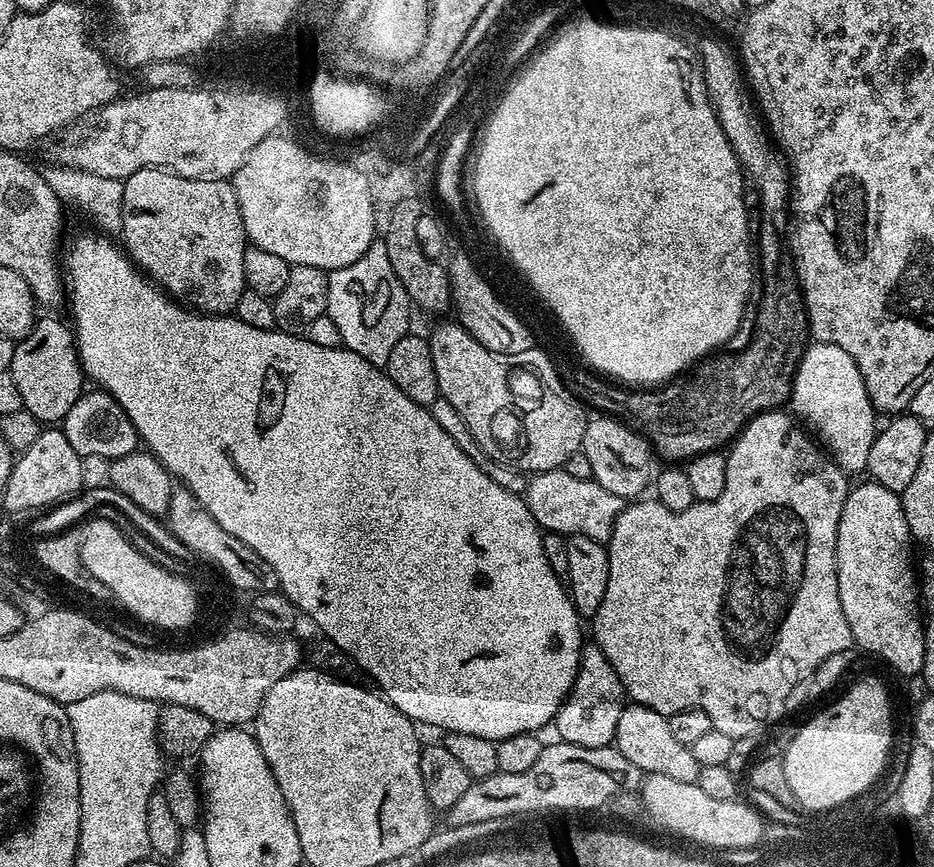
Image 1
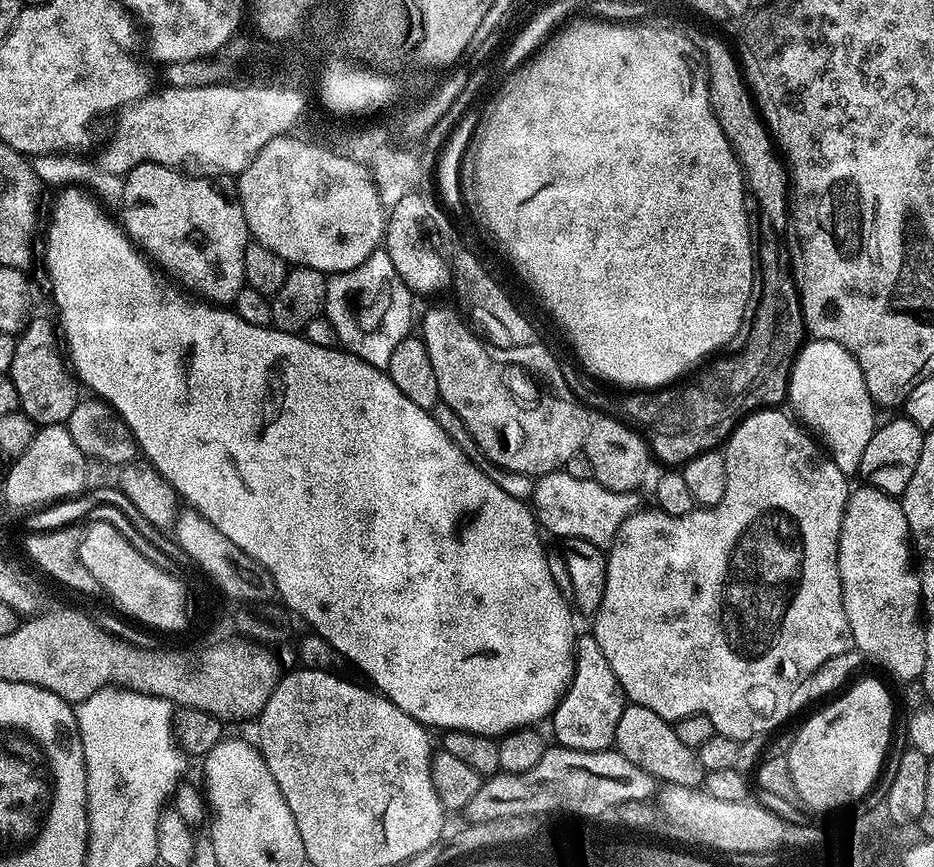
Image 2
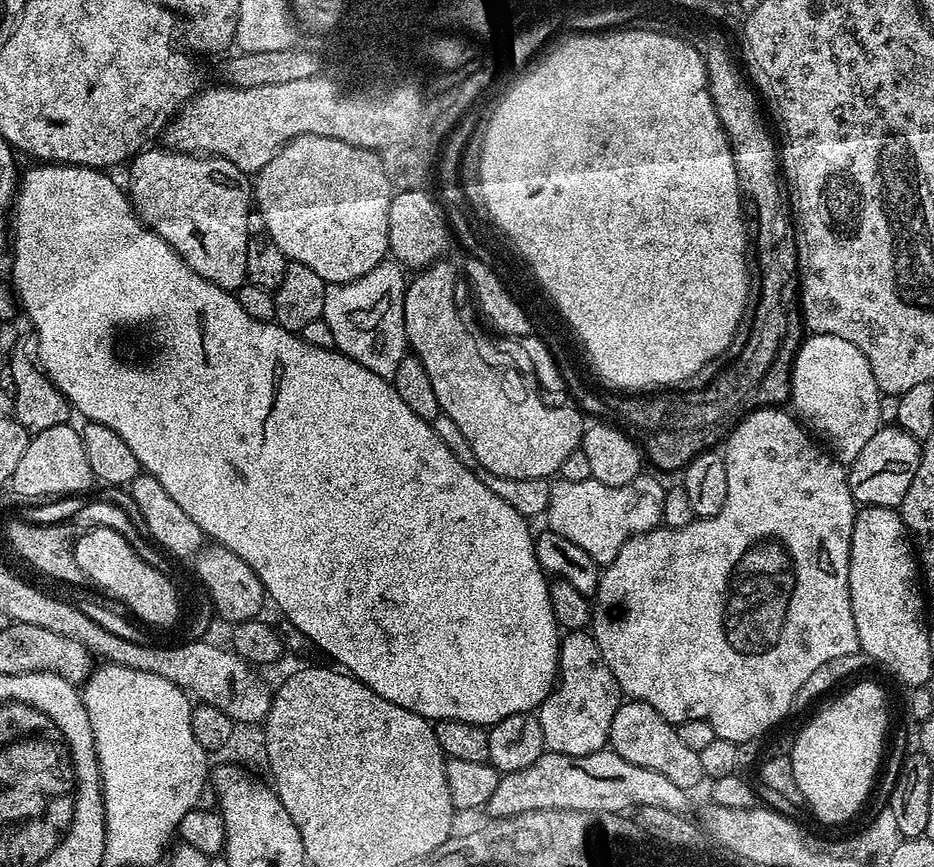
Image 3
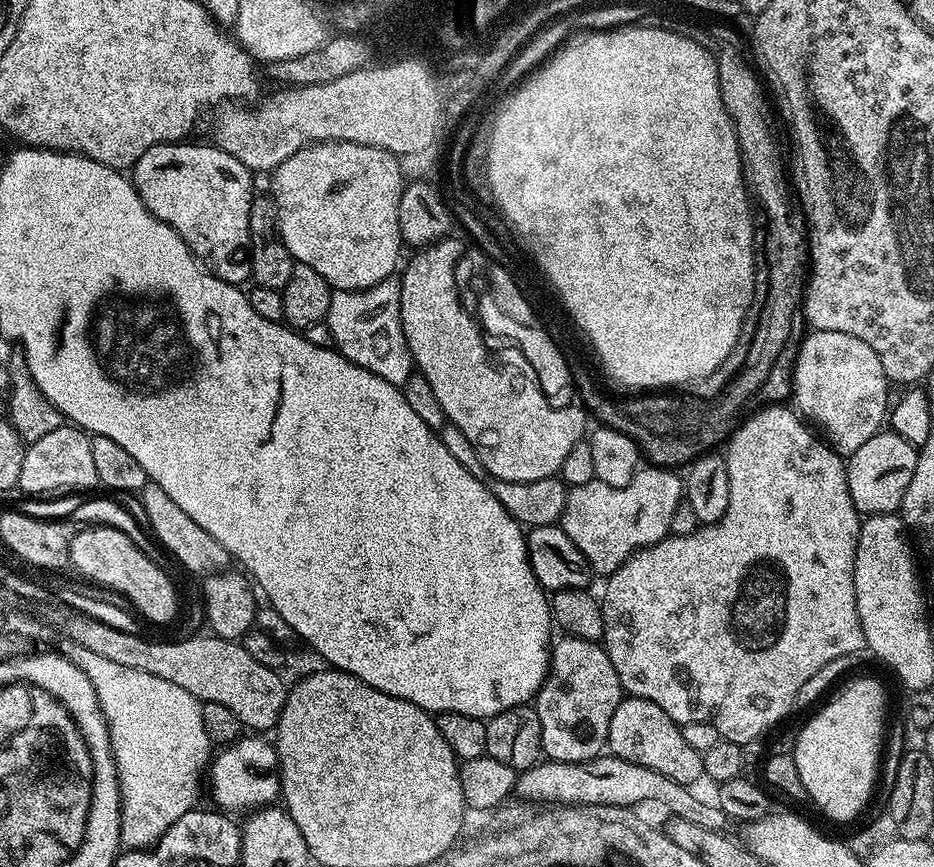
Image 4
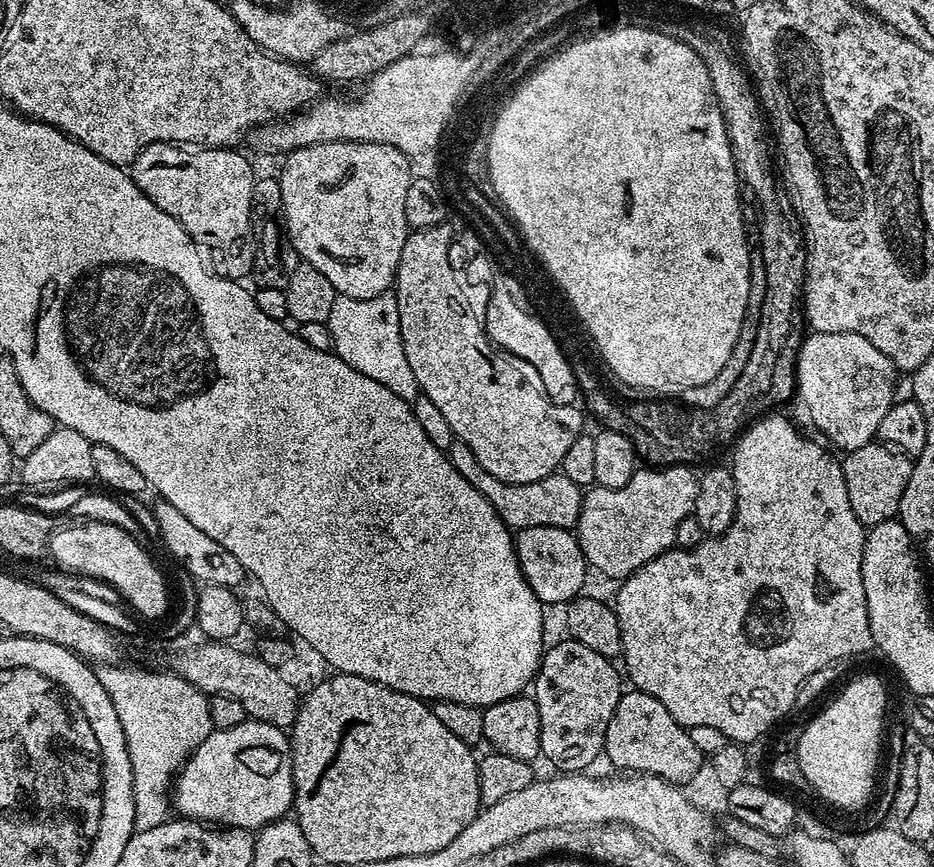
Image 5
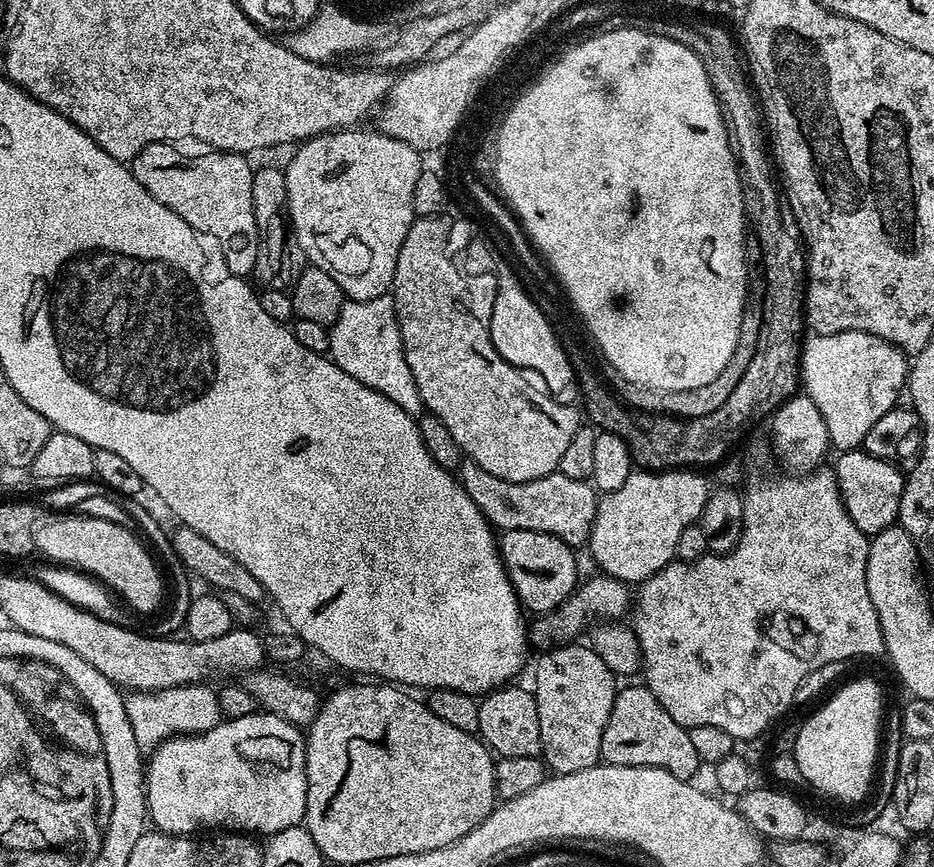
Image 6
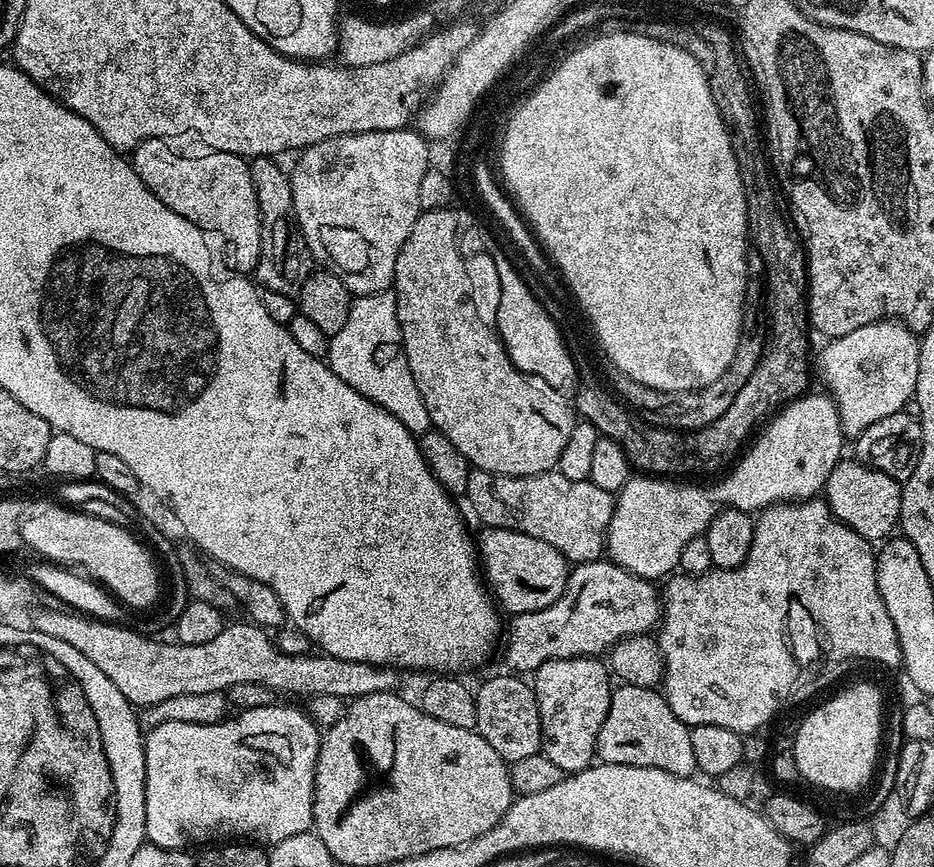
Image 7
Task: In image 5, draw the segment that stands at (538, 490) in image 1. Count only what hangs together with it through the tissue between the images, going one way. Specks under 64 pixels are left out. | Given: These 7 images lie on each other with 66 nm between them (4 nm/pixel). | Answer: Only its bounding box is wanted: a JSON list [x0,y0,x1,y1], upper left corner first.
[574,464,698,582]

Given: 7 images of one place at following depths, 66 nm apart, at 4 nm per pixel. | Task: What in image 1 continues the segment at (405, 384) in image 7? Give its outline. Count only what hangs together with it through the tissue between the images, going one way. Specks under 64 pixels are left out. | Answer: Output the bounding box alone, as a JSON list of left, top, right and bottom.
[327,242,410,366]

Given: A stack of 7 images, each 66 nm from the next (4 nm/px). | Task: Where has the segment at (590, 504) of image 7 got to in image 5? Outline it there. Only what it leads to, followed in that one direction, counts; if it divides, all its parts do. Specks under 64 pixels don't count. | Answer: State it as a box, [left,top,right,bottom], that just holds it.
[447,439,582,530]

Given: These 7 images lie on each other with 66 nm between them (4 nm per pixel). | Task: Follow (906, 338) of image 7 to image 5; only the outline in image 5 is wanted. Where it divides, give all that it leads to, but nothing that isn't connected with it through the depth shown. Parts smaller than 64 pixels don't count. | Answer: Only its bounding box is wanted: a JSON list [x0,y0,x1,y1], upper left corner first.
[796,332,898,453]

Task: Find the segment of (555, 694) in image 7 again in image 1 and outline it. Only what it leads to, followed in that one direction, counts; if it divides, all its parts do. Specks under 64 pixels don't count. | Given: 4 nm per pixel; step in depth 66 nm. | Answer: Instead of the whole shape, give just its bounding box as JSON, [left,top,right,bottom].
[554,642,626,748]

